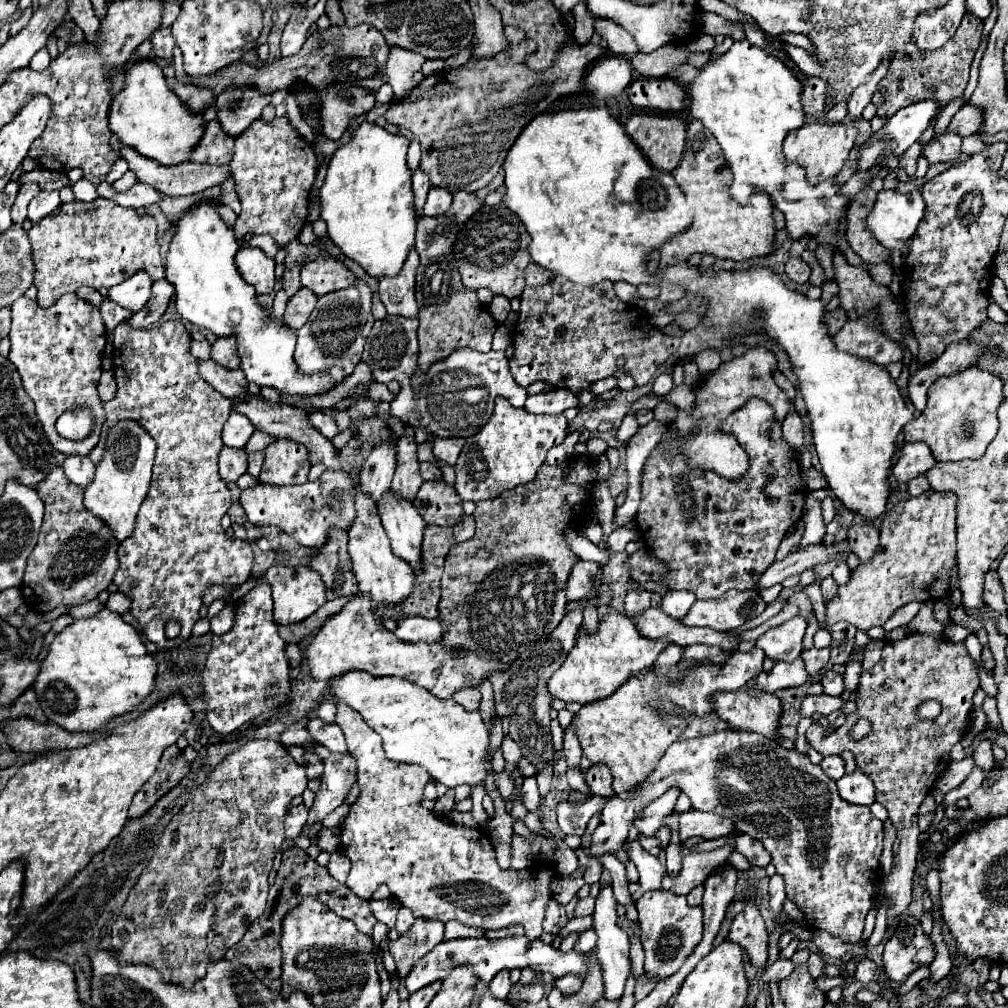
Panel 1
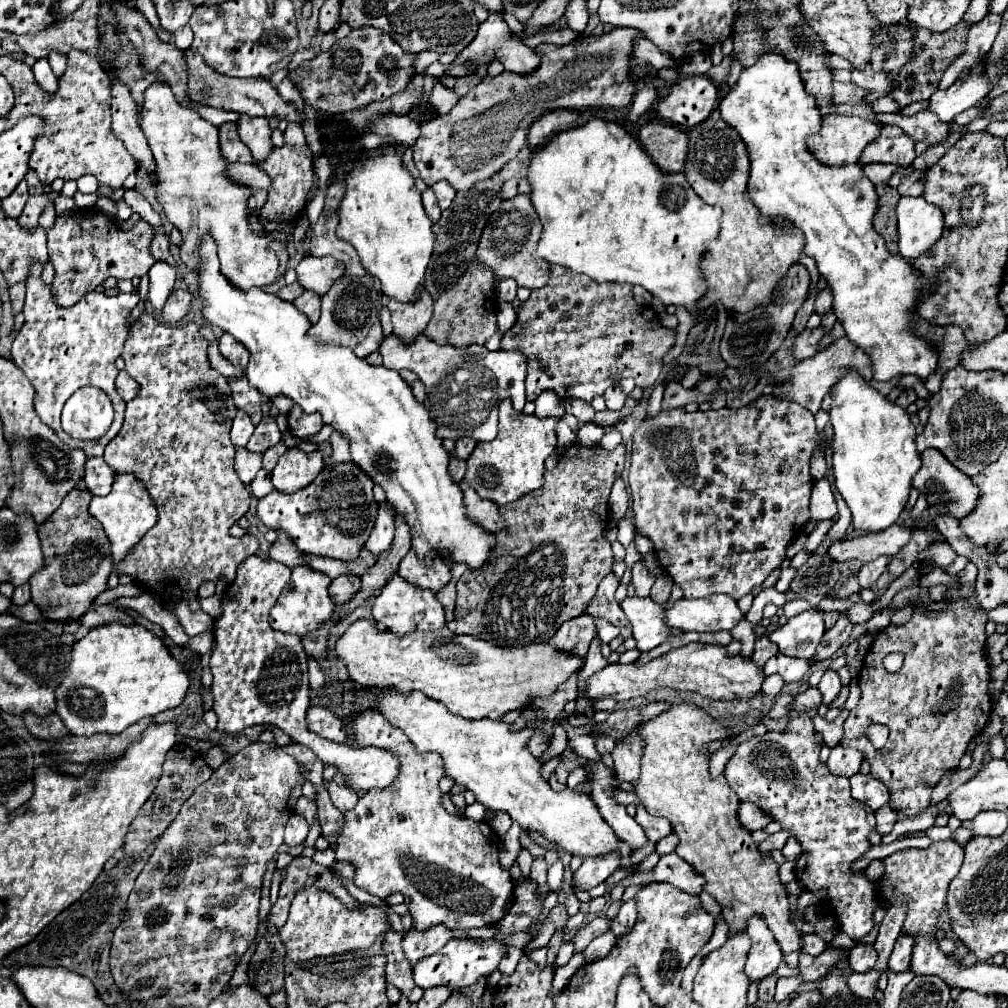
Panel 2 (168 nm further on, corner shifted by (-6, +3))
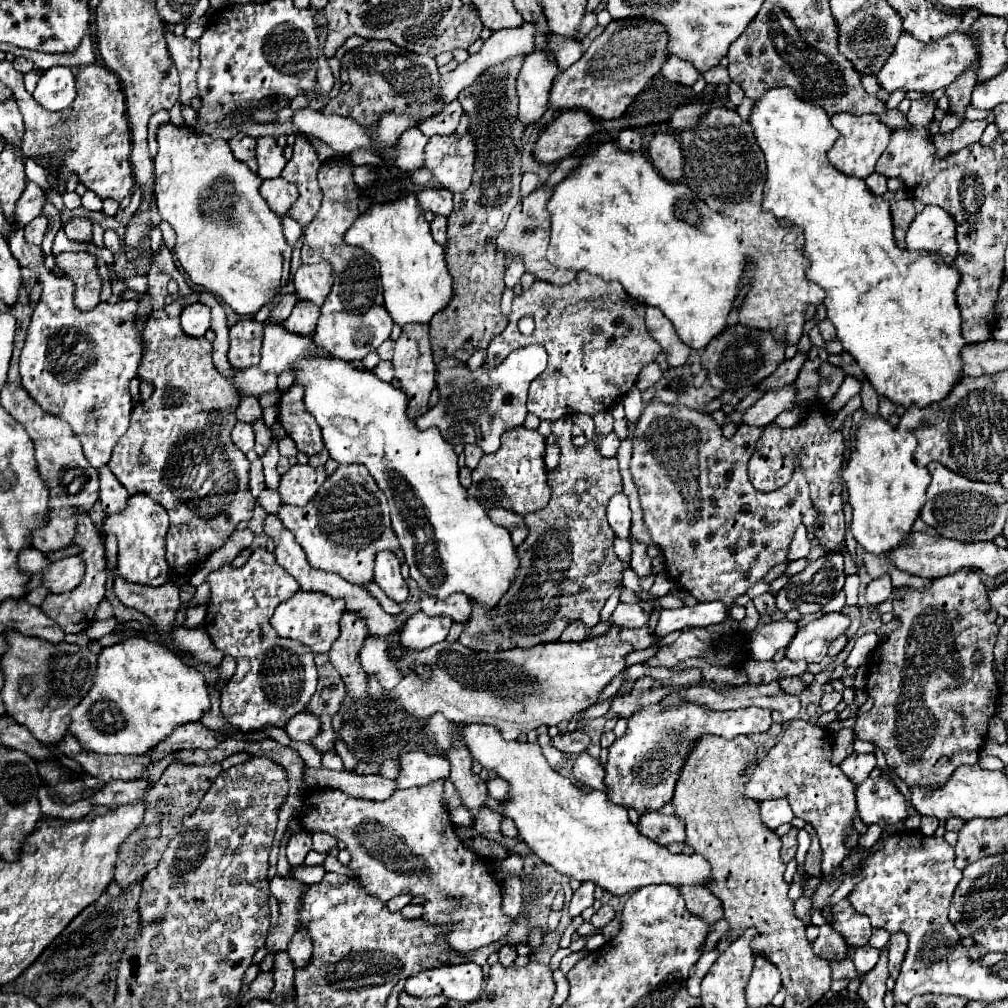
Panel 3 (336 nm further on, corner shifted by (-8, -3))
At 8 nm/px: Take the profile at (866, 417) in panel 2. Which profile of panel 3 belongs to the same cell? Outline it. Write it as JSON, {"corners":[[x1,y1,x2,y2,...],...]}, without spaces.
{"corners":[[863,416,857,430,857,444,843,470,843,480,853,508,851,532,855,540,871,554,891,552,911,540,913,524,925,502,931,474,913,462,917,440,911,432,891,428,881,416]]}

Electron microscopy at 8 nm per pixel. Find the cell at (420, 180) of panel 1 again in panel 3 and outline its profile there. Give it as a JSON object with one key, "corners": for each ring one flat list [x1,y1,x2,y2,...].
{"corners":[[437,216,437,218,431,222,431,232,433,232,433,238,435,238,437,244,447,246,449,238,447,238,447,218,445,218,445,216]]}

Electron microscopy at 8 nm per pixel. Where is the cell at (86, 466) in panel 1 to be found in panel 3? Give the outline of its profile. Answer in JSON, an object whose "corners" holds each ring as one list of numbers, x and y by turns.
{"corners":[[103,466,99,472,101,472,101,492,99,492,101,506,107,514,117,514,119,510,123,510,123,506,127,506,129,492,123,486,119,486,119,482,115,480,115,476,107,466]]}

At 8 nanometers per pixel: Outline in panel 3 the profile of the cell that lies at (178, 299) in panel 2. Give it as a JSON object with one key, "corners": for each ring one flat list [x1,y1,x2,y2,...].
{"corners":[[197,302,183,308,181,326,189,336,203,336,211,328,211,312,205,304]]}

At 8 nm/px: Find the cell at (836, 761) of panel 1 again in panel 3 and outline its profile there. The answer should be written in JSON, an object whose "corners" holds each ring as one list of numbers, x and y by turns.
{"corners":[[853,752,839,764,839,768,843,770,843,774,853,784,859,784,859,782,863,782,871,774,875,764,877,764,875,762,875,754,857,754,857,752]]}

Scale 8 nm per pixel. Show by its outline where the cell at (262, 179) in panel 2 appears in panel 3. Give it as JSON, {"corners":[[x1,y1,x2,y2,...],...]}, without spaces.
{"corners":[[273,178,273,180,263,180,261,196,267,200,269,208,277,216,287,216,291,206,299,198,299,190,293,182,287,182,285,178]]}

